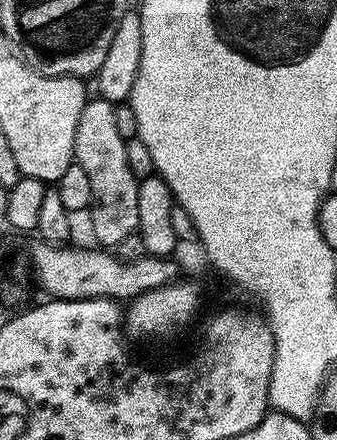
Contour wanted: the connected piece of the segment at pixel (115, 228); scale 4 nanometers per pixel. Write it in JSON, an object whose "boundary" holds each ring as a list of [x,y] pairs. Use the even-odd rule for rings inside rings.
{"boundary":[[[101,99],[90,100],[81,113],[81,122],[77,128],[77,138],[73,148],[75,161],[82,165],[91,181],[91,214],[93,213],[93,237],[98,246],[116,247],[123,239],[137,233],[139,223],[139,179],[127,163],[127,147],[119,143],[116,123],[108,116],[97,116],[107,109]]]}

